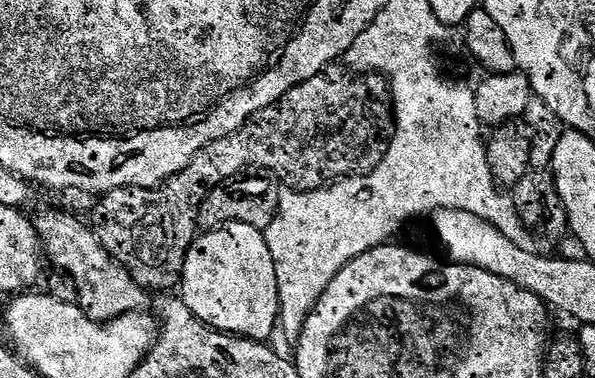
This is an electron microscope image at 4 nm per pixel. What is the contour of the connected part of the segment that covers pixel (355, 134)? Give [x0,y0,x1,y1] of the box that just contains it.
[90,63,394,294]

